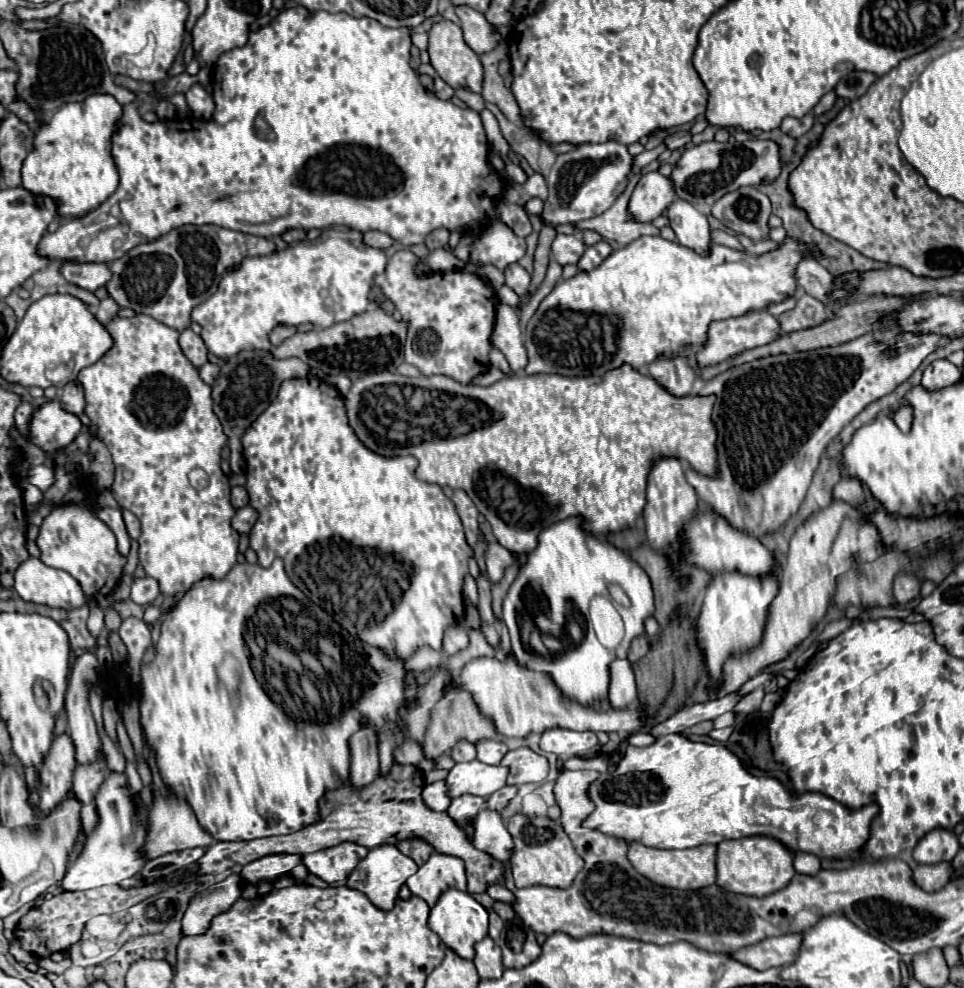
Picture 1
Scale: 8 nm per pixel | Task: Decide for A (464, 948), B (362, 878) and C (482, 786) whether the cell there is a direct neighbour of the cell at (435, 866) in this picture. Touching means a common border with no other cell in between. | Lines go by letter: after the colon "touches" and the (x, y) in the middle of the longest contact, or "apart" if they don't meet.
A: touches (447, 889)
B: touches (411, 875)
C: apart

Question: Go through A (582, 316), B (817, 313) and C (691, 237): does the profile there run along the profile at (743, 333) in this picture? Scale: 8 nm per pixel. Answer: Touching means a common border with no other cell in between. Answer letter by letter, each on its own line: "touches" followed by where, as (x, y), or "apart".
A: touches (723, 319)
B: touches (778, 323)
C: apart

